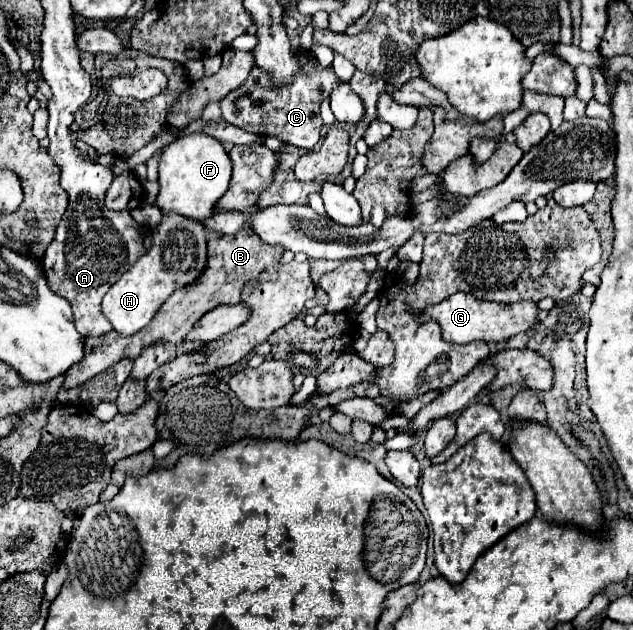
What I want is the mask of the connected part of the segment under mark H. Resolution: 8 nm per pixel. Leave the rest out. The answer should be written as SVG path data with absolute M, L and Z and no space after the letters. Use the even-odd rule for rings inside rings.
M162 212L162 222L152 234L152 248L136 260L136 264L104 294L102 314L112 322L122 336L132 336L142 330L160 310L164 300L184 284L190 284L204 270L206 260L206 232L204 226L192 218L176 212Z

